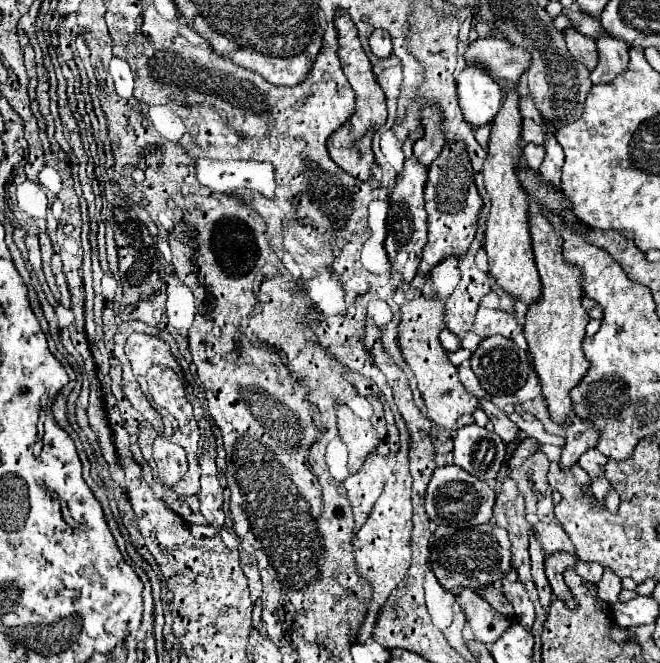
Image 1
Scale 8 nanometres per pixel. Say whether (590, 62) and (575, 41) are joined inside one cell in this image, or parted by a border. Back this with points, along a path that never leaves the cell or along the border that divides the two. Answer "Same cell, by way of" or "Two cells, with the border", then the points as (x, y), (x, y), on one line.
Same cell, by way of (583, 52)

